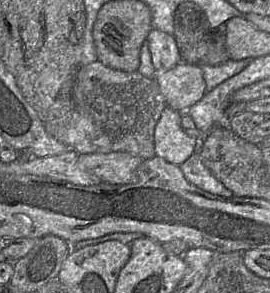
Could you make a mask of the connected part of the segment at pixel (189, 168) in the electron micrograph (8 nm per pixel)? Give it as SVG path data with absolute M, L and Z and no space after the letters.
M194 152L185 162L179 167L185 178L198 187L199 189L221 196L224 198L232 198L232 192L224 187L204 165L198 152Z

